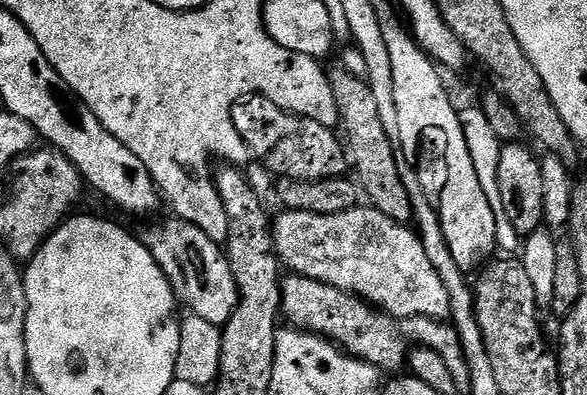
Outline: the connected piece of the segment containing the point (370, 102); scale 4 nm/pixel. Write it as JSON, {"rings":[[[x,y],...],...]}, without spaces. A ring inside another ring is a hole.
{"rings":[[[330,69],[328,76],[332,87],[332,99],[336,99],[336,107],[341,128],[346,128],[345,140],[348,142],[348,157],[352,169],[358,172],[357,184],[373,208],[379,209],[394,221],[409,222],[414,216],[414,208],[410,202],[408,191],[404,187],[404,179],[398,170],[399,154],[396,145],[384,129],[380,119],[379,104],[370,90],[369,84],[350,69]]]}

